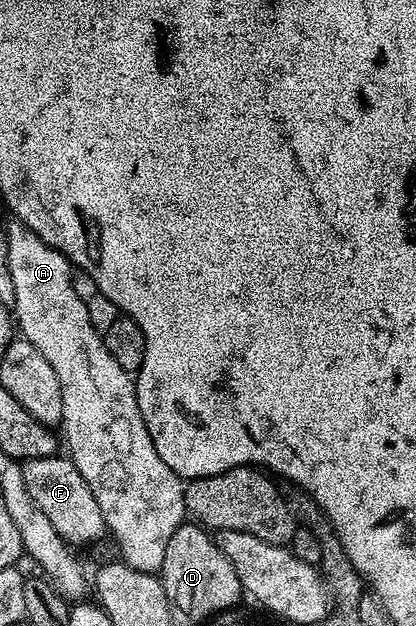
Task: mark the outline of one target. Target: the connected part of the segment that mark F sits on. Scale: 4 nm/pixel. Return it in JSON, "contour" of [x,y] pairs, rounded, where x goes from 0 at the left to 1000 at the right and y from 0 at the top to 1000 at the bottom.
{"contour":[[[151,727],[55,736],[63,783],[72,783],[72,796],[91,802],[91,815],[101,815],[101,821],[120,827],[130,847],[139,847],[149,861],[173,872],[212,869],[240,855],[252,855],[245,815],[236,815],[236,802],[226,797],[226,789],[216,789],[207,764],[188,757],[188,744],[178,744],[178,738],[161,727]]]}

